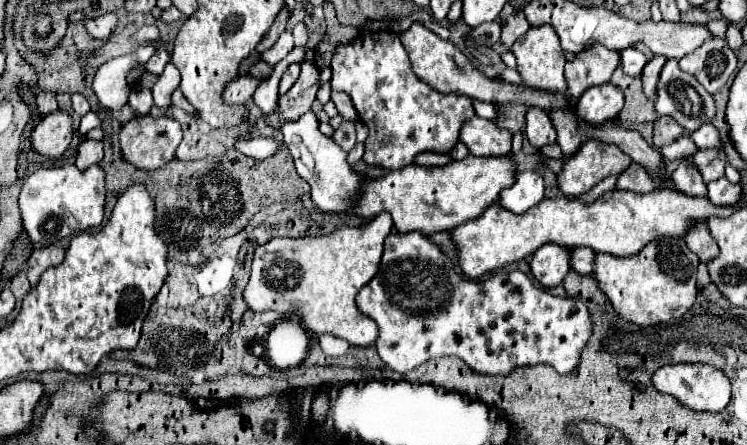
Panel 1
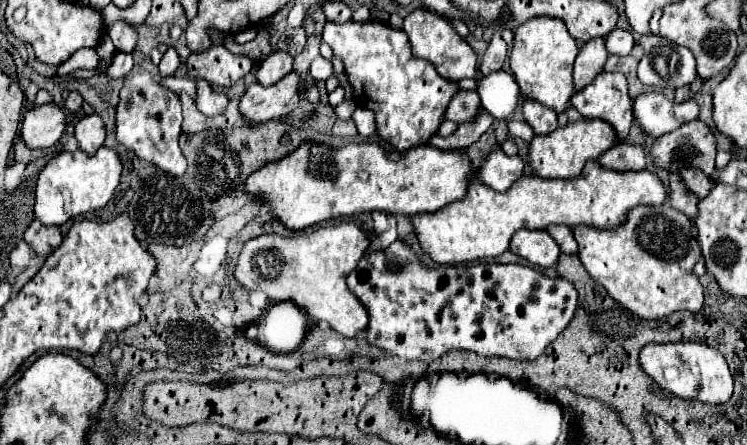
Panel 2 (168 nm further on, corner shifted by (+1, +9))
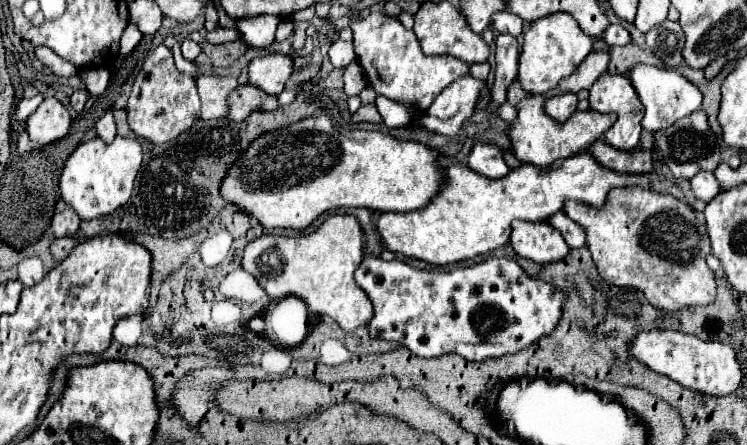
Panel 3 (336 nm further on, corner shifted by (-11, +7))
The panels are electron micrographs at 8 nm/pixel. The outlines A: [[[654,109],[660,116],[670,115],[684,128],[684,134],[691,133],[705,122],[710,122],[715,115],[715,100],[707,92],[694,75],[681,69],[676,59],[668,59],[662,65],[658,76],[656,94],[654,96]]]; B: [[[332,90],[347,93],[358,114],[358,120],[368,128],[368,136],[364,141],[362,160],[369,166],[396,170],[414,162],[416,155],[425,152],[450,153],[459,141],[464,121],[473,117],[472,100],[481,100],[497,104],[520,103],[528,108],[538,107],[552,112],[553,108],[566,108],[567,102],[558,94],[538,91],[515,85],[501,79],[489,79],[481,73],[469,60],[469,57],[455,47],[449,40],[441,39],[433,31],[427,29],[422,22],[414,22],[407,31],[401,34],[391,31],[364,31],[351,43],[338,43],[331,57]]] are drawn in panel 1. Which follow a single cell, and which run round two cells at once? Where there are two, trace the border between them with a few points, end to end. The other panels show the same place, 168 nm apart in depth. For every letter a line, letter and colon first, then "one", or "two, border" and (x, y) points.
A: one
B: two, border (400, 34), (399, 38), (411, 68), (420, 80), (438, 92), (464, 94), (472, 99)

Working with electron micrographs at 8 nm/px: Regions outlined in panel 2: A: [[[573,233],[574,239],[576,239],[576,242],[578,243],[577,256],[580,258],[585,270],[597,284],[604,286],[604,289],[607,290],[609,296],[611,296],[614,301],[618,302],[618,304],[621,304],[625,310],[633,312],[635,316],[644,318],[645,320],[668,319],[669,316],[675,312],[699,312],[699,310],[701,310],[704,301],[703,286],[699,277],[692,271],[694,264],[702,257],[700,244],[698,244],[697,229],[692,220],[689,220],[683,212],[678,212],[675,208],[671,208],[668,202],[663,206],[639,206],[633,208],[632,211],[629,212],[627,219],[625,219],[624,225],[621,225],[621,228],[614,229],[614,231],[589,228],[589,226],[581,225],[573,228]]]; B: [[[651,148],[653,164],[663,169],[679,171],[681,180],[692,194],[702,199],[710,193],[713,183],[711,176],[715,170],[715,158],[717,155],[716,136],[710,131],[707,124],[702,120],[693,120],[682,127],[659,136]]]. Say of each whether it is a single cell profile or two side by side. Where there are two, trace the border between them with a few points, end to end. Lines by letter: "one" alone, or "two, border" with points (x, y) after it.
A: one
B: two, border (678, 170), (685, 166), (695, 167), (710, 177)

